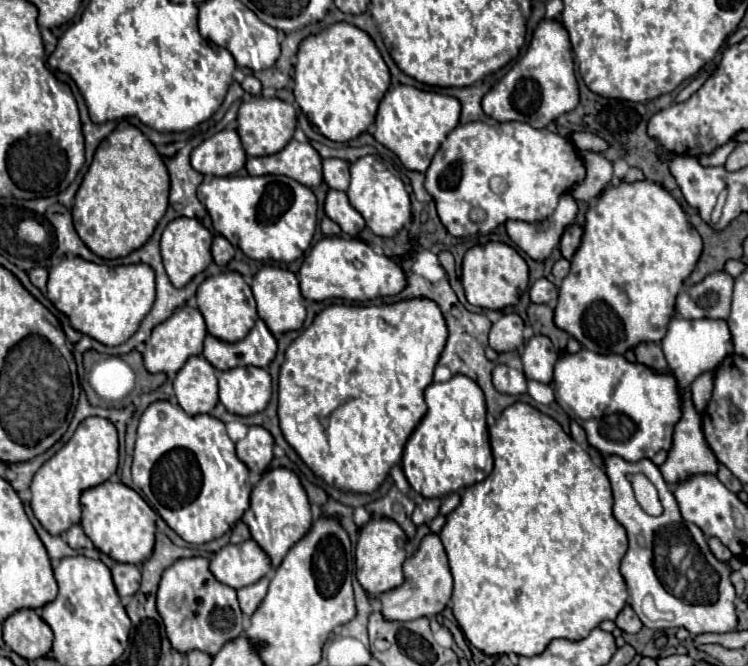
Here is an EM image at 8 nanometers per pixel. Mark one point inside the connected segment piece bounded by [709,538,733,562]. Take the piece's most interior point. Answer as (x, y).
(722, 552)

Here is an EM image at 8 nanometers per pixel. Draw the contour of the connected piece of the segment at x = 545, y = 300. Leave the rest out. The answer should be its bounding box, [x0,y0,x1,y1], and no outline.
[531,278,557,304]

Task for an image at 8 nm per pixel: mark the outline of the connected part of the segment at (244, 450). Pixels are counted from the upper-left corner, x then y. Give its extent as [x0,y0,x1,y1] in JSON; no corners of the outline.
[237,426,273,474]

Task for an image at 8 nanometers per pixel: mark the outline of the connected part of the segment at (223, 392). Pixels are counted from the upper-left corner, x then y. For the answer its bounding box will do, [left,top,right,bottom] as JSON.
[217,366,271,416]

